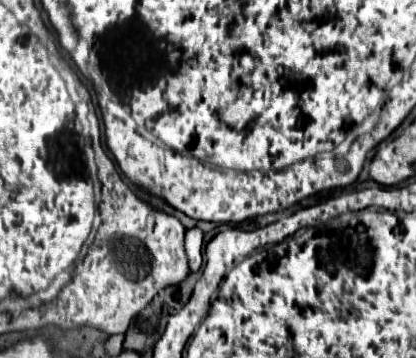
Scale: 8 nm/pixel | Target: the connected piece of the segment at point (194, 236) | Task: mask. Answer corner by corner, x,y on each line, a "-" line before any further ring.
189,229
185,235
185,251
189,259
189,269
199,271
203,261
203,231
201,229

